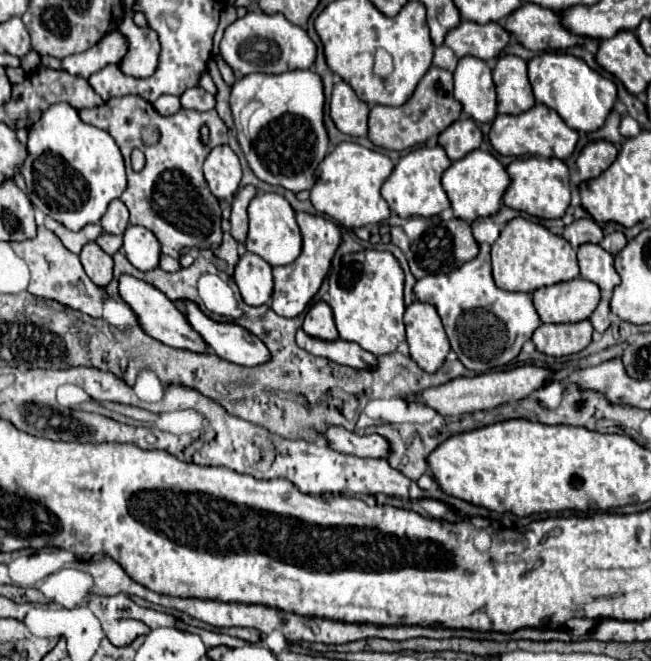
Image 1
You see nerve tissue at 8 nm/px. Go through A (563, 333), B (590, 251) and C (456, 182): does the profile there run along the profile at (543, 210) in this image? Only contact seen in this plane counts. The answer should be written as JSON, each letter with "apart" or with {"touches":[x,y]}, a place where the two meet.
{"A":"apart","B":"apart","C":{"touches":[507,186]}}

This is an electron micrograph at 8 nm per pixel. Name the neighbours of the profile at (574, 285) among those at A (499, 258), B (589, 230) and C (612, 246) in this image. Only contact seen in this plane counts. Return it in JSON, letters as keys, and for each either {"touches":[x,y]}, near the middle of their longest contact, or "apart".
{"A":{"touches":[555,283]},"B":"apart","C":"apart"}

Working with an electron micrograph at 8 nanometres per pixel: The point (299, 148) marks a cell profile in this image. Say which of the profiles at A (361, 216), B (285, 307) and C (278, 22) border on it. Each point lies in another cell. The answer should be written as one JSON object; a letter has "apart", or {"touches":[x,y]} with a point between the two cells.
{"A":{"touches":[317,168]},"B":"apart","C":{"touches":[274,74]}}

